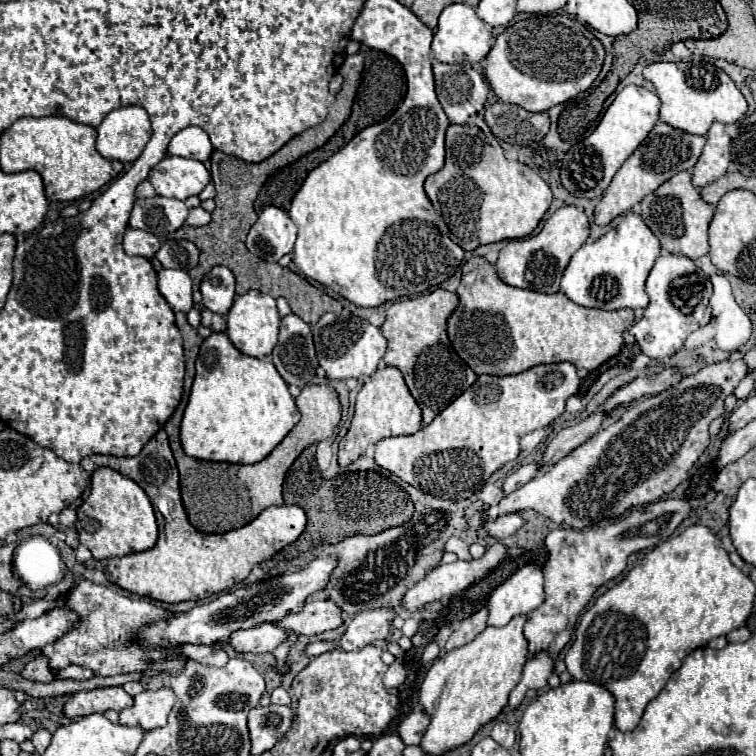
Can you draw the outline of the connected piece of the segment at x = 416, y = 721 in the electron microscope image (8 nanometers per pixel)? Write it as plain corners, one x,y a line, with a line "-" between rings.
412,712
400,722
396,732
404,744
420,744
426,726
428,726
428,716
424,712

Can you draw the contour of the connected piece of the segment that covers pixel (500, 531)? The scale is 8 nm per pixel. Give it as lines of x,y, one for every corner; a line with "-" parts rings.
502,514
496,520
488,520
484,524
484,532
488,536
492,536
498,542
504,542
506,538
510,538
518,528
522,526
522,518
516,514

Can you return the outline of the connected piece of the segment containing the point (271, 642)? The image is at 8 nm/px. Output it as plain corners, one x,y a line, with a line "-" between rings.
260,624
258,628
250,630
236,630
230,636
230,646
238,654
264,654
272,652
280,642
284,642
286,630
274,626
274,624

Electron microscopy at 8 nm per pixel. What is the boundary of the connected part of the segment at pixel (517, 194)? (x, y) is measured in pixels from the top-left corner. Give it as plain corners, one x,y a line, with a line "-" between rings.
475,116
469,118
468,126
448,126
446,164
424,182
430,202
456,236
452,240
470,252
482,244
528,236
552,202
548,184
526,164
508,162
498,140
484,134
475,124

